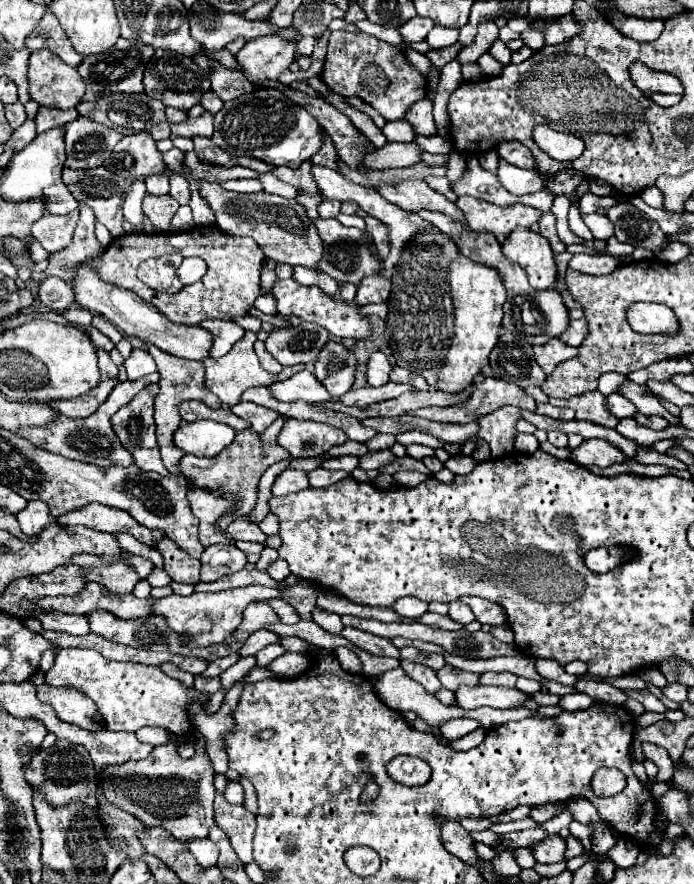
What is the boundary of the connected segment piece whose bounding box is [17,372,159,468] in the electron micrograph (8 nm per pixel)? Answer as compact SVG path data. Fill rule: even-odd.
M153 372L153 374L137 378L137 380L121 382L121 384L117 384L113 388L113 392L107 396L107 400L91 416L79 418L79 420L67 418L67 416L57 416L51 424L45 424L45 426L23 426L23 428L17 430L17 434L27 438L37 448L43 448L43 450L59 454L59 456L67 456L69 460L77 460L77 462L85 462L85 464L93 464L93 466L101 466L101 468L107 468L107 466L131 466L131 464L135 464L135 460L121 446L119 438L115 436L115 432L111 428L109 418L123 404L127 404L139 390L143 390L149 384L155 384L157 380L159 380L159 372Z

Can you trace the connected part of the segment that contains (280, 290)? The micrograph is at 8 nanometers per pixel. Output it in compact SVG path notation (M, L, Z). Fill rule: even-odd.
M293 278L277 280L271 288L271 294L275 296L277 310L281 314L293 314L293 316L303 318L305 322L315 322L333 336L347 338L347 340L365 340L371 336L371 322L359 312L359 306L355 302L343 302L337 296L327 296L317 286L303 286L295 282Z

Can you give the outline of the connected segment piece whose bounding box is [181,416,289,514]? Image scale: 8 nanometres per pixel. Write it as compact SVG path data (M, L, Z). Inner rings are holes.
M283 416L279 420L275 420L275 424L271 424L263 434L249 430L237 432L233 444L229 444L229 448L225 448L219 456L215 458L197 458L197 456L183 456L181 460L181 468L183 472L193 480L195 486L201 488L219 488L219 492L227 492L227 496L235 496L239 502L235 508L239 508L239 514L249 514L255 508L257 502L257 484L259 478L263 476L263 472L281 460L287 460L287 450L279 448L277 444L277 436L283 428Z

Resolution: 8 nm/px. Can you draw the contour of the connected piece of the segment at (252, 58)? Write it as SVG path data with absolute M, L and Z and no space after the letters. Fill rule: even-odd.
M261 36L249 40L235 54L241 72L255 88L263 88L267 80L277 80L281 72L289 70L293 58L295 44L279 40L279 36Z

